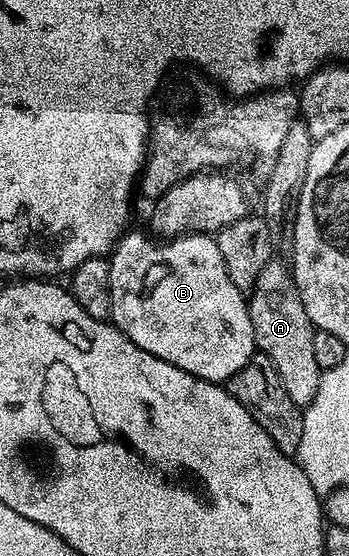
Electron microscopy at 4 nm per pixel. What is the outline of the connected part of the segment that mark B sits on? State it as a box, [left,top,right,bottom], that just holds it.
[110,232,257,383]

